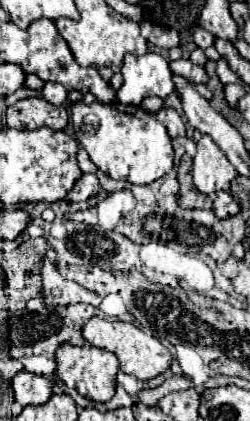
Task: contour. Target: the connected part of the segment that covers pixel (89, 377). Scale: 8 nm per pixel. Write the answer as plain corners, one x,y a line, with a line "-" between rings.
63,343
57,349
57,371
55,371
57,377
67,387
77,389
77,393
87,397
87,399
93,399
93,401
99,401
99,403
109,401
115,393
115,375
117,375
117,371
119,371
119,361
107,349
99,349
99,347
93,347
89,343
85,343
83,347
73,347
69,343

